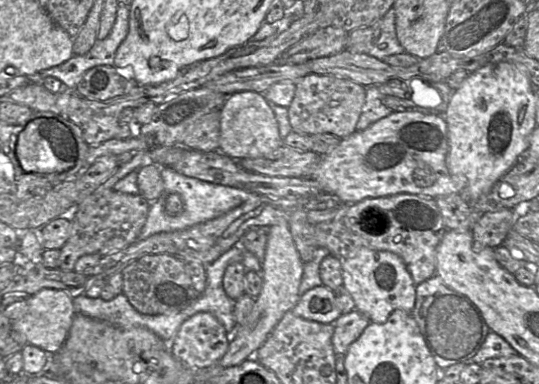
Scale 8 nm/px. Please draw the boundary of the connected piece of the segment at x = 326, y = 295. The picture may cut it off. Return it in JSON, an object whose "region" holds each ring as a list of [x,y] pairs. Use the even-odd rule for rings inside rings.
{"region":[[[323,285],[314,287],[300,296],[292,312],[303,319],[326,324],[334,324],[342,315],[335,292]]]}

